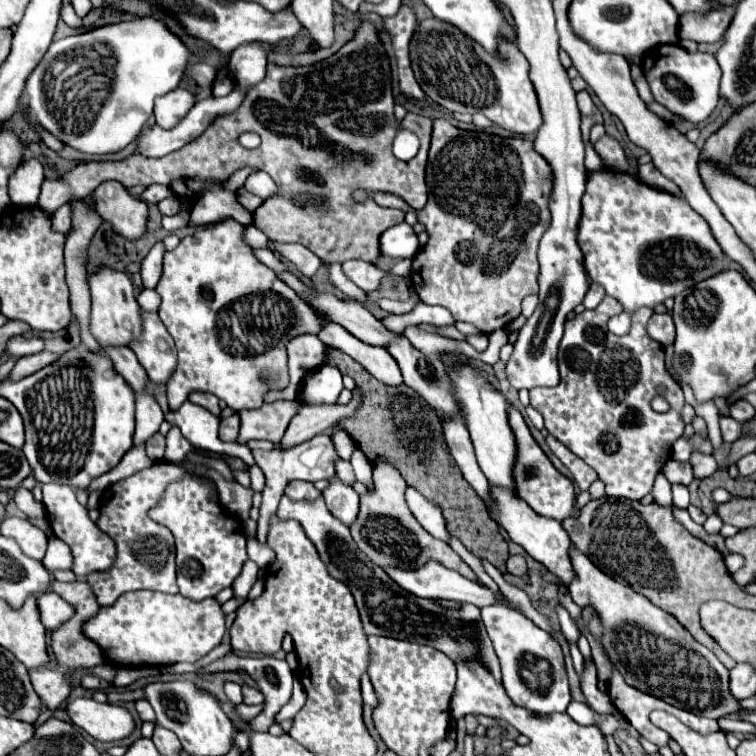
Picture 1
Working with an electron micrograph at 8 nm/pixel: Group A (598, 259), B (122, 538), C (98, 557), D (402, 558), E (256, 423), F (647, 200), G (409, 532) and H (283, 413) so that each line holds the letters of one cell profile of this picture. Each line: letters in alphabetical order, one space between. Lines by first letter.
A F
B
C
D G
E H

